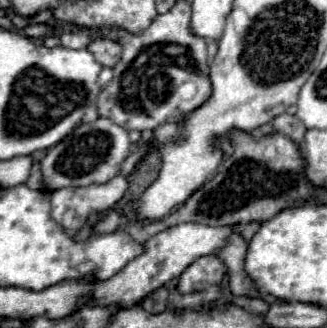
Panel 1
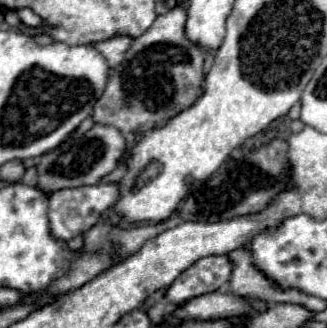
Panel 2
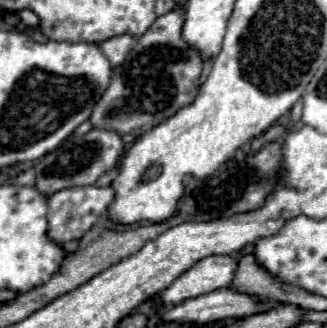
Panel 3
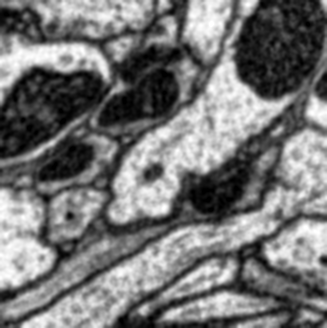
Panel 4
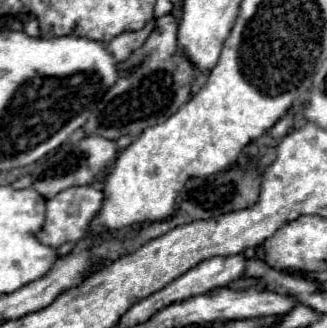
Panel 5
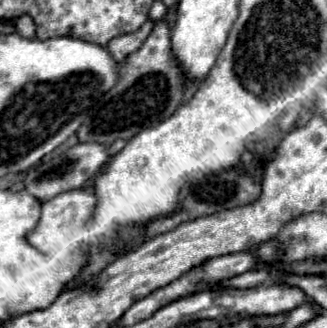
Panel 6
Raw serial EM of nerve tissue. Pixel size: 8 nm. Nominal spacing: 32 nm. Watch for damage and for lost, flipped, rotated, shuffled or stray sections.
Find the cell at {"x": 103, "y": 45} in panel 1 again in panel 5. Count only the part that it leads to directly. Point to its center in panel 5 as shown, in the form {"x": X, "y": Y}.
{"x": 121, "y": 46}

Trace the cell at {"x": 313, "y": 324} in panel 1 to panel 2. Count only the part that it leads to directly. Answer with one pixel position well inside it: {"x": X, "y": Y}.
{"x": 280, "y": 320}

